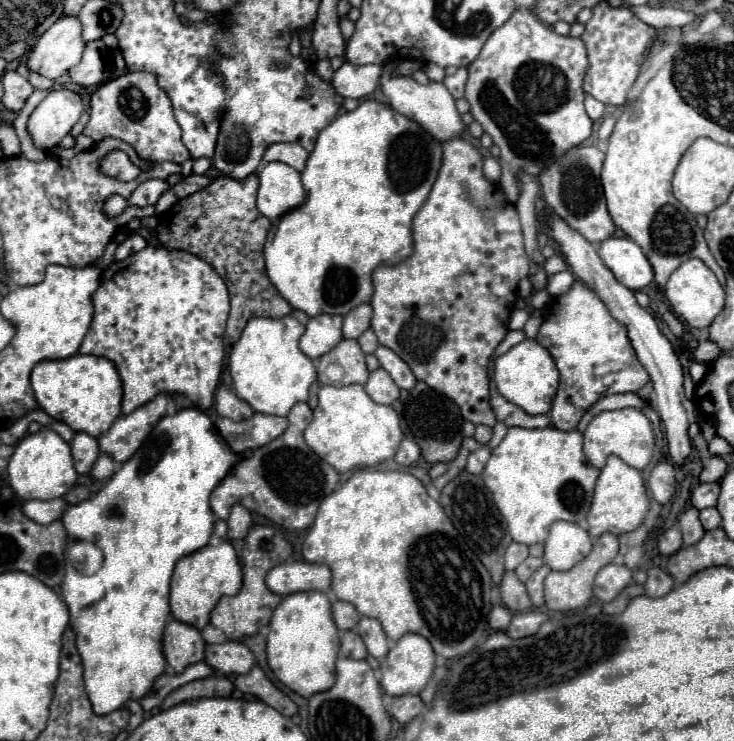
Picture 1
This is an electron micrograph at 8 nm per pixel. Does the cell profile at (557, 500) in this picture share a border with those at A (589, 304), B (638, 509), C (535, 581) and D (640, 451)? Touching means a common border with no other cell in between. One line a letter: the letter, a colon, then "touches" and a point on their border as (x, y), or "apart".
A: touches (562, 429)
B: touches (592, 496)
C: apart
D: touches (585, 454)

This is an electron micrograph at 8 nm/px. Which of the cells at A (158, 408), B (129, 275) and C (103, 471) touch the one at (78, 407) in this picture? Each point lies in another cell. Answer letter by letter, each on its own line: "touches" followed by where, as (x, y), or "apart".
A: touches (109, 428)
B: touches (103, 357)
C: apart

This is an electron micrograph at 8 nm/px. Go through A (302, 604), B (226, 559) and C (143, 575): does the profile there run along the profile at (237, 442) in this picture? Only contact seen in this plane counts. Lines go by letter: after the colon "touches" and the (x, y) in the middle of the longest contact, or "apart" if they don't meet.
A: apart
B: apart
C: touches (222, 438)

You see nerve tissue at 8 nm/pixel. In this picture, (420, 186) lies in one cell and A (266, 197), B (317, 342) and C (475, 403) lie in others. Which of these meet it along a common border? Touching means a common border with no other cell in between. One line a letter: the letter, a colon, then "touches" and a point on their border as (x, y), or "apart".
A: touches (300, 205)
B: touches (326, 313)
C: touches (411, 228)

